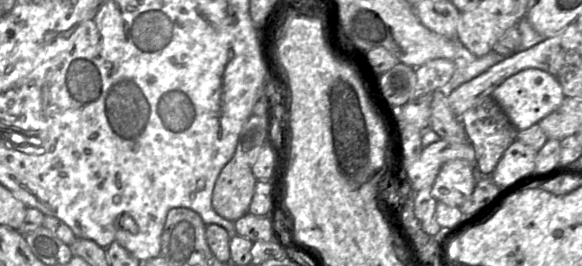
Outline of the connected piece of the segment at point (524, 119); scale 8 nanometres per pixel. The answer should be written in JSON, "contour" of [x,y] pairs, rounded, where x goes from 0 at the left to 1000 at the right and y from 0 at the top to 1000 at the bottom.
{"contour":[[[921,256],[900,259],[876,286],[847,338],[844,365],[863,406],[890,492],[924,462],[938,432],[957,410],[971,368],[957,297]]]}

